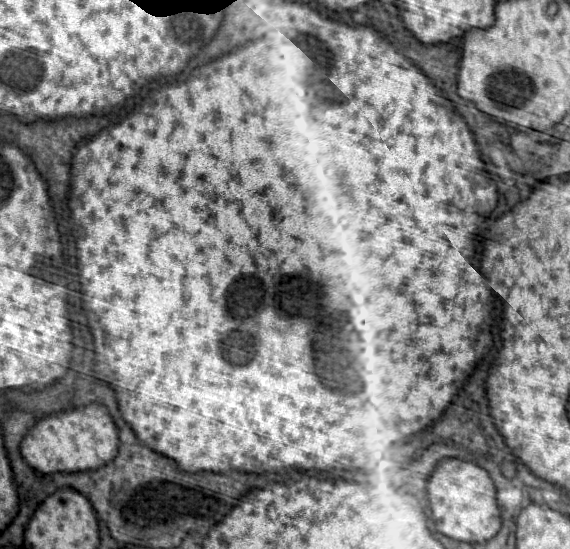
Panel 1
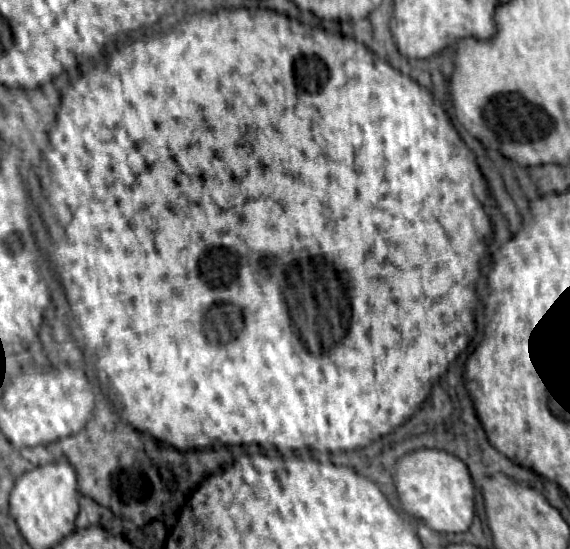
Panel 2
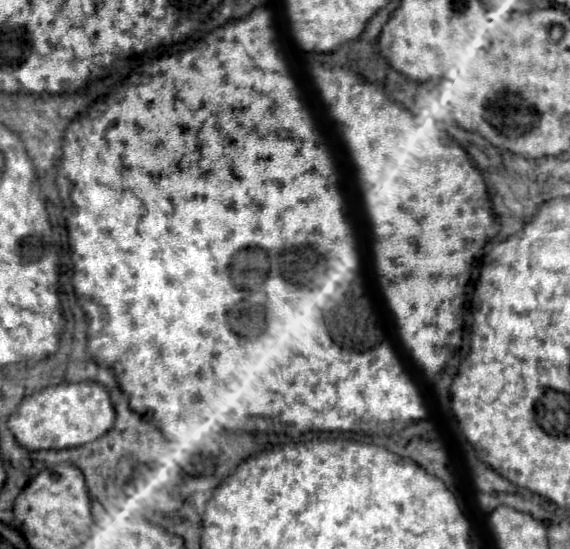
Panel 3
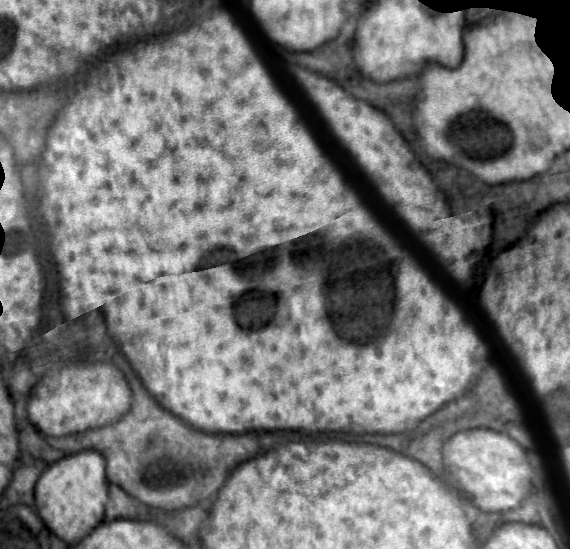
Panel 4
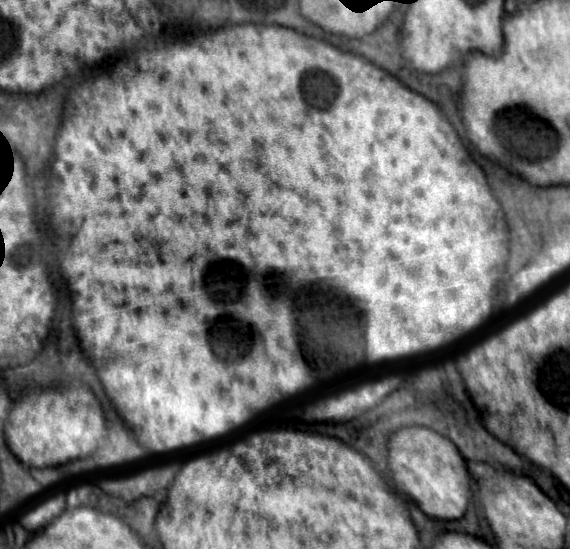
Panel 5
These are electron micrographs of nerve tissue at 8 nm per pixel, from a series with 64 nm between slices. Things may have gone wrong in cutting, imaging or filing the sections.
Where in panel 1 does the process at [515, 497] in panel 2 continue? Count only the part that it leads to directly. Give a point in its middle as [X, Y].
[546, 547]

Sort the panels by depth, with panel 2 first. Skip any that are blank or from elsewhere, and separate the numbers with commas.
2, 5, 4, 3, 1

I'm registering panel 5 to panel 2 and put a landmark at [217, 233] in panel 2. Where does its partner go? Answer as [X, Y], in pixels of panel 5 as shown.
[222, 244]

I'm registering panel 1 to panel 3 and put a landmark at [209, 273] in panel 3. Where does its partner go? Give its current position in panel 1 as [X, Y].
[204, 301]

